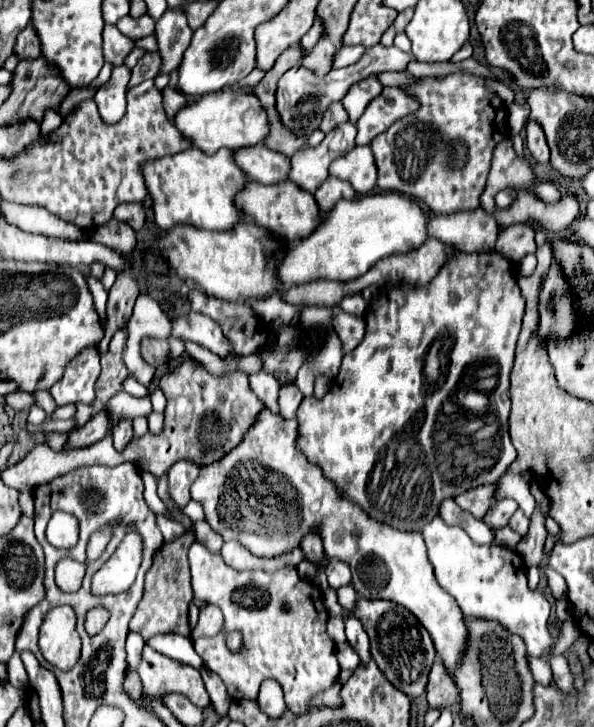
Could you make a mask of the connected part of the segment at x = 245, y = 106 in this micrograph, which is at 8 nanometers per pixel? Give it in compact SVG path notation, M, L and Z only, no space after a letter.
M230 88L208 94L196 104L182 108L174 118L174 124L186 138L194 142L196 148L200 148L206 154L214 154L220 148L238 150L256 146L258 142L264 142L266 136L270 134L268 114L264 112L260 100L254 94L242 94Z

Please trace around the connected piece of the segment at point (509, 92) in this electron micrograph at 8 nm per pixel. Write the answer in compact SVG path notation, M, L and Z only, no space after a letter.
M486 80L494 90L496 90L496 94L508 104L508 102L514 102L514 90L510 88L510 86L506 86L506 84L500 84L500 82L496 82L496 80Z

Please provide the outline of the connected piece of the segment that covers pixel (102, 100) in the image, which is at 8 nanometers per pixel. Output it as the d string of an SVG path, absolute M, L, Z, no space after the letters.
M118 66L112 70L112 78L96 90L94 102L98 104L98 112L104 122L114 124L124 116L128 80L130 80L130 70L126 66Z

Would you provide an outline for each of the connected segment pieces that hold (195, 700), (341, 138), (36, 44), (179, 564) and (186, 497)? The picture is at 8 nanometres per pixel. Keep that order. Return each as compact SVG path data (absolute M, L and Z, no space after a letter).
M150 646L144 648L138 676L142 680L142 698L152 696L152 700L162 700L164 704L168 694L180 692L198 708L210 706L210 696L204 688L200 672L152 650Z
M346 122L338 124L332 132L326 134L326 138L316 148L304 148L298 150L292 160L290 180L296 182L306 192L316 192L316 188L330 176L328 168L330 164L350 152L356 136L356 126Z
M26 26L18 34L14 54L18 56L18 60L34 60L40 56L40 40L36 38L36 32L30 26Z
M186 530L182 536L164 542L154 556L152 568L146 572L144 596L130 620L130 632L140 634L144 642L156 634L180 632L180 622L182 622L182 636L190 636L188 604L192 602L192 584L190 584L190 566L188 566L188 548L192 540L196 540L194 532Z
M178 460L168 470L168 490L178 508L184 508L190 502L190 486L198 478L198 464L190 460Z

